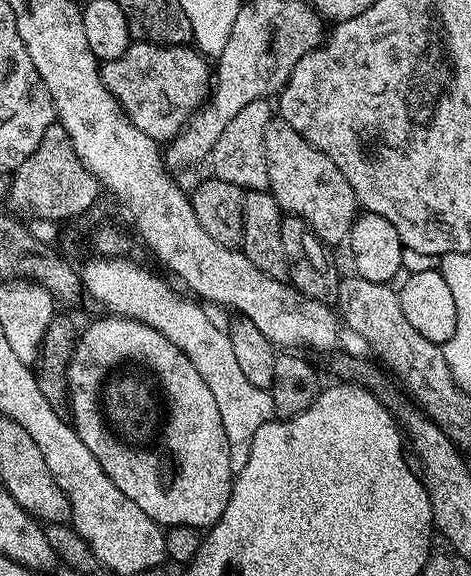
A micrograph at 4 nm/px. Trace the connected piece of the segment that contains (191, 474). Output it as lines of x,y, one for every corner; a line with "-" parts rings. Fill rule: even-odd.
112,314
102,315
102,320
97,320
94,324
89,324
86,328
80,329
77,337
77,344
73,348
73,355
69,358
67,365
67,381
69,380
69,404
73,407
73,416
71,423
73,429
79,434
83,446
95,454
99,466
151,518
165,528
174,528
175,526
191,526
198,530
208,530
212,528
213,523
227,510
227,502
231,498
233,481
235,474
231,470
231,454
227,454
227,434
223,434
223,418
219,418
219,406
215,406
215,397
211,395
211,389
207,387
207,382
203,382
203,377
199,375
199,370
191,366
187,354
179,350
159,330
155,330
146,324
140,324
137,320
126,320
124,316
115,316

